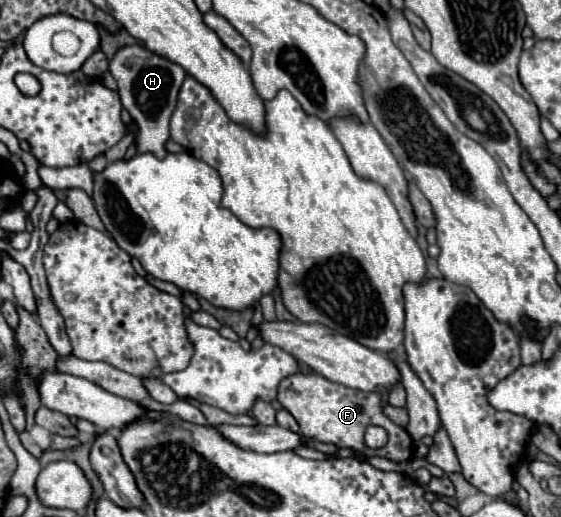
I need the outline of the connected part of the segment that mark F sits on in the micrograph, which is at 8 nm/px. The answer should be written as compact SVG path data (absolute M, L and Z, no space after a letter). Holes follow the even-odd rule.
M293 373L285 377L277 387L279 403L297 419L301 433L309 439L317 439L321 443L335 443L337 447L351 447L355 451L365 453L367 457L379 455L391 461L407 461L413 457L413 439L409 433L395 425L389 417L383 415L381 409L381 393L379 391L359 391L349 389L345 385L333 383L319 373ZM369 425L381 425L389 433L389 443L381 449L369 449L363 441L363 433Z

